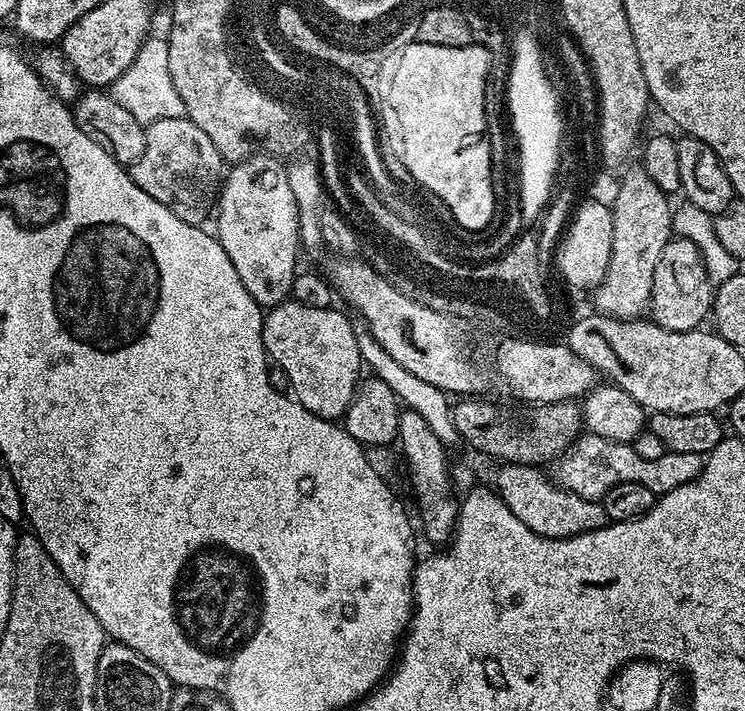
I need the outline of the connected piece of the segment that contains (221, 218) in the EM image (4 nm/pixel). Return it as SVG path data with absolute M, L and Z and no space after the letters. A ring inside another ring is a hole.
M272 154L260 155L248 156L227 169L214 205L214 235L220 241L222 250L226 250L226 258L234 262L234 270L238 270L238 278L242 278L242 286L250 290L250 298L254 298L254 302L258 302L261 309L267 310L289 299L298 271L296 255L301 255L302 247L296 195L290 190L290 183L287 181L285 161Z

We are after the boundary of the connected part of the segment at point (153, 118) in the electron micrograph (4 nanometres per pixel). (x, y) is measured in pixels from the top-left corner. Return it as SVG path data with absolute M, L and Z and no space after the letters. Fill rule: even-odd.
M149 35L134 62L130 62L130 66L126 66L123 74L110 85L110 94L118 106L130 110L130 114L134 114L134 118L138 118L138 122L145 126L185 115L182 98L178 96L174 81L170 78L170 50L163 35Z

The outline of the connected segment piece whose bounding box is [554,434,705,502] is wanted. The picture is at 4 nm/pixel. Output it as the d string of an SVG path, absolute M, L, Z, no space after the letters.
M581 435L580 439L555 461L555 483L584 499L603 501L605 494L622 482L638 482L646 490L663 494L694 482L702 474L705 457L698 454L678 454L665 451L662 458L647 460L633 450L631 444L610 442L601 436Z

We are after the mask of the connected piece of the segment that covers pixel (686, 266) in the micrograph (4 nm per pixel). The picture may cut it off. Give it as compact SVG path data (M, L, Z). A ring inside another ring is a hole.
M676 236L668 241L662 250L662 258L658 258L658 266L654 266L654 286L652 287L652 303L650 305L651 319L658 326L675 332L694 332L701 327L703 320L707 321L712 314L712 298L714 282L708 276L704 258L698 246L686 238Z

